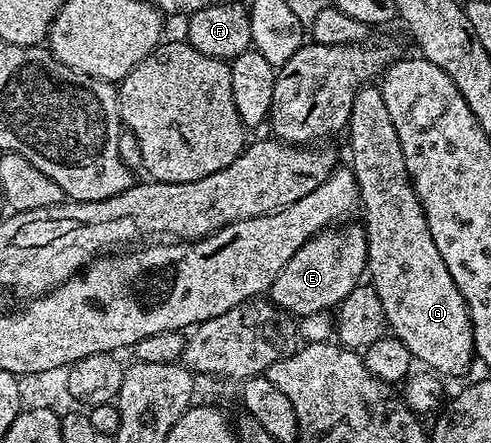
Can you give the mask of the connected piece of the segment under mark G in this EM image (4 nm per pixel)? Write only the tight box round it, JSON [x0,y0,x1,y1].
[347,84,475,379]

